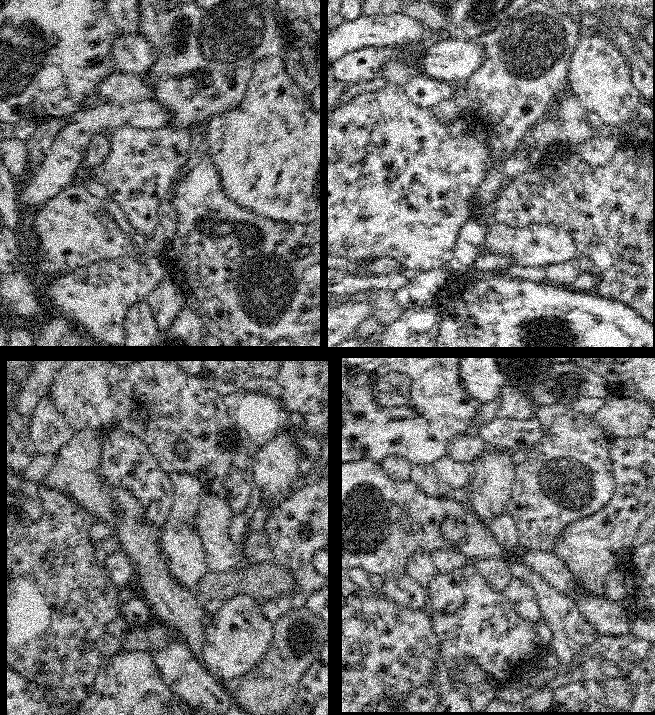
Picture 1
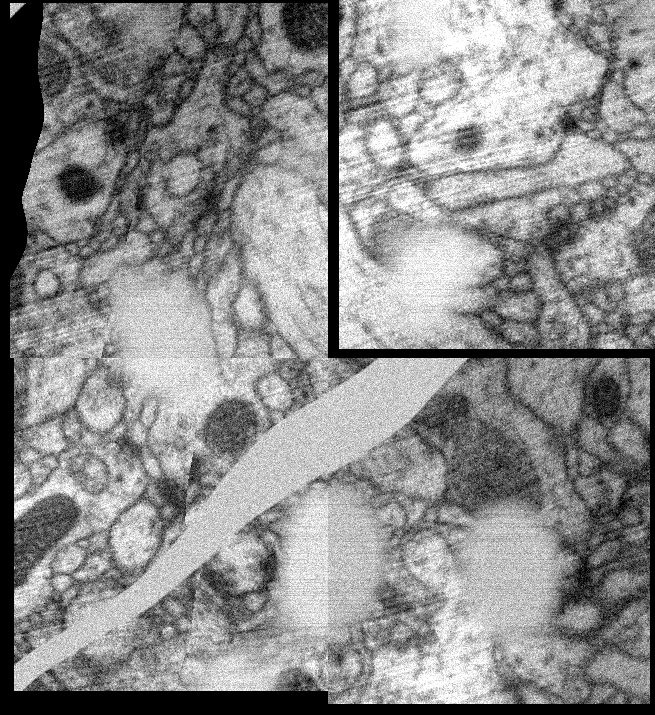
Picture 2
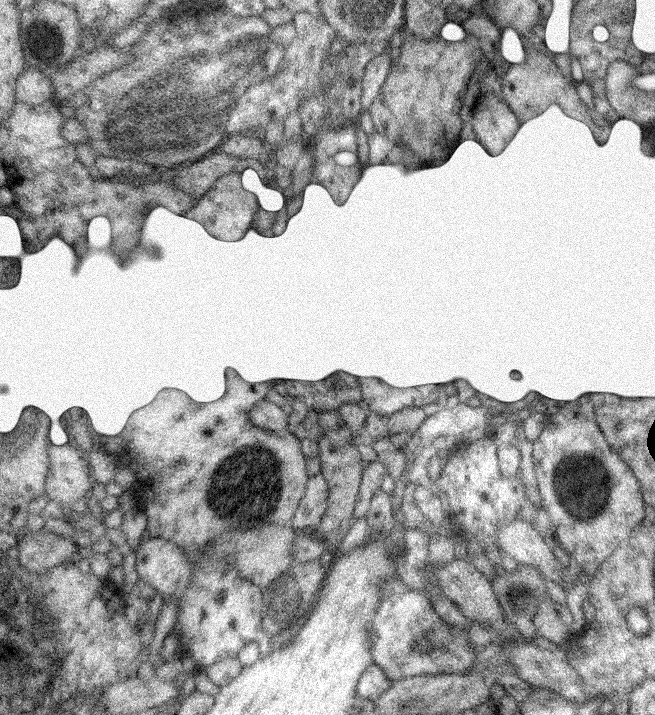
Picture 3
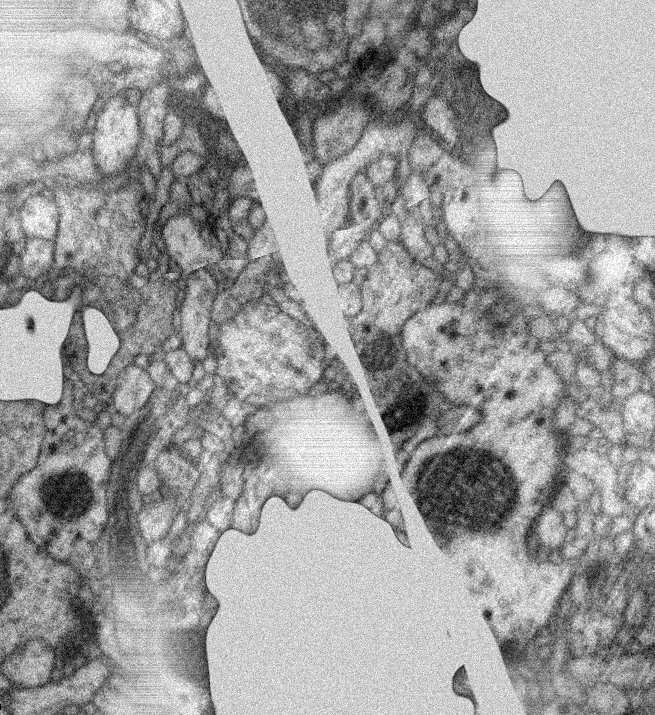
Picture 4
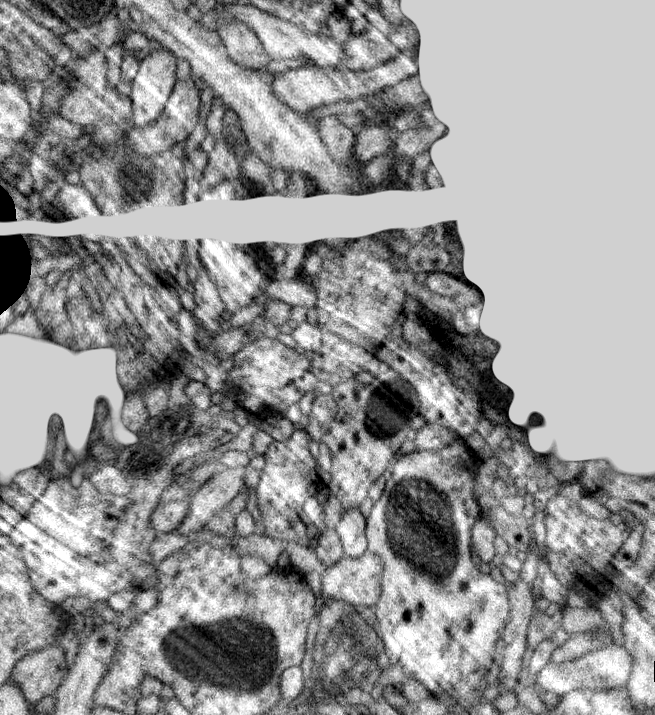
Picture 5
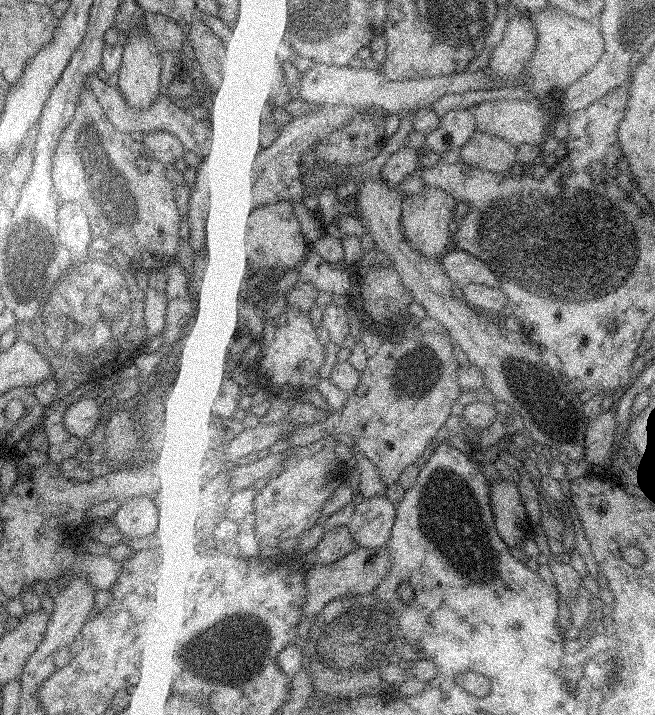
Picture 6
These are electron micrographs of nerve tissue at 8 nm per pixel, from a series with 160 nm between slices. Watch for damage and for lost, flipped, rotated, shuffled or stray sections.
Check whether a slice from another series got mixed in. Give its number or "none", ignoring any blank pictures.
1

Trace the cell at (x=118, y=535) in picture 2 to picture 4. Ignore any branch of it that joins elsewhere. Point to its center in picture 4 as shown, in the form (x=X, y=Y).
(x=118, y=134)

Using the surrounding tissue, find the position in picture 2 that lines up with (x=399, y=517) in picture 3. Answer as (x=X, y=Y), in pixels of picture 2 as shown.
(x=274, y=182)

